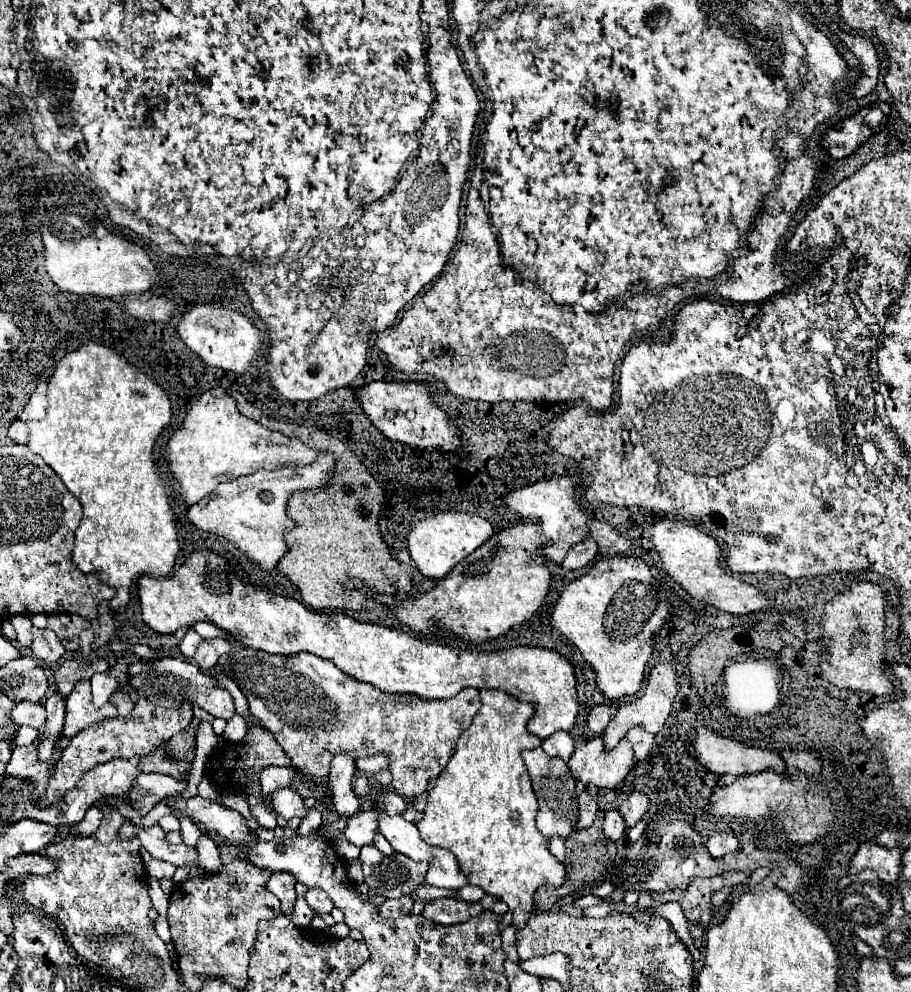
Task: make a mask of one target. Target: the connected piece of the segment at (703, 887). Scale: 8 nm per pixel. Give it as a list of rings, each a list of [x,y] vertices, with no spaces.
[[[723,872],[719,878],[697,878],[689,884],[687,890],[675,890],[675,892],[663,892],[663,902],[679,902],[681,908],[685,910],[687,922],[689,922],[689,932],[693,936],[693,942],[697,948],[701,948],[705,930],[709,928],[713,914],[711,914],[711,904],[709,898],[713,892],[721,888],[731,888],[739,886],[747,880],[745,872]]]

